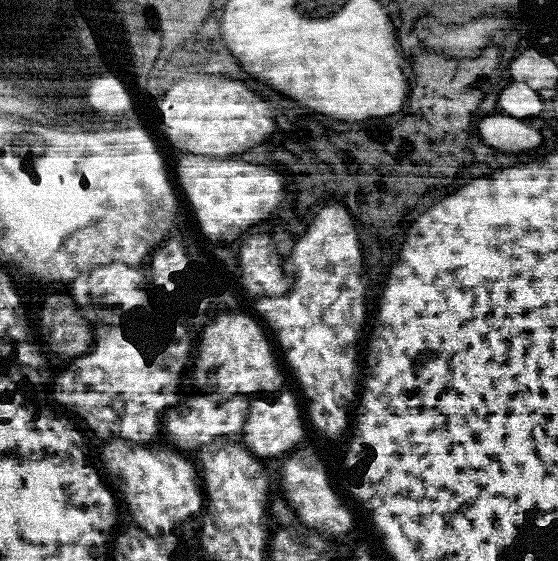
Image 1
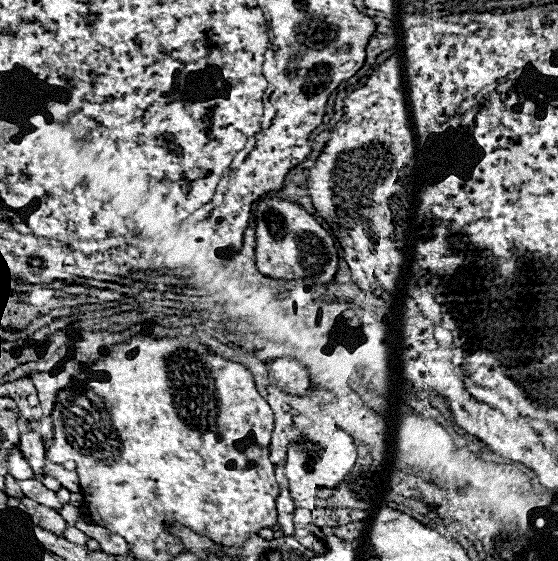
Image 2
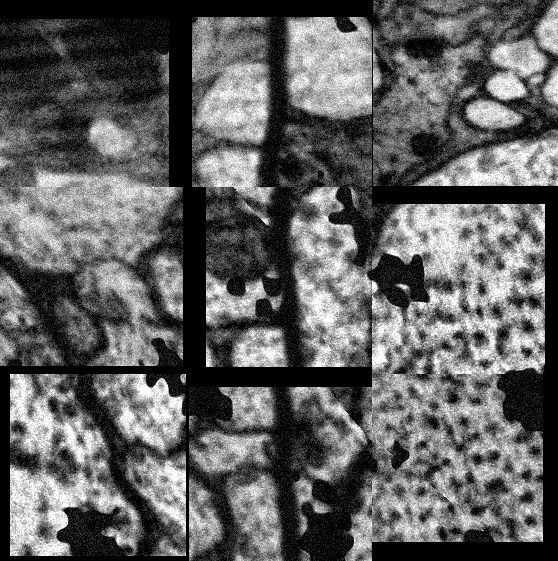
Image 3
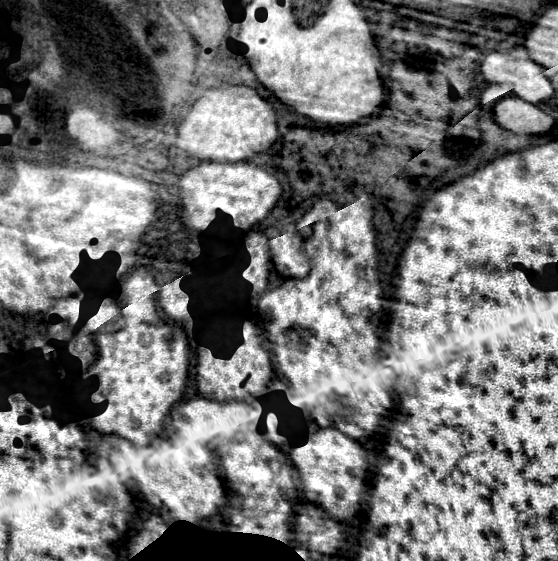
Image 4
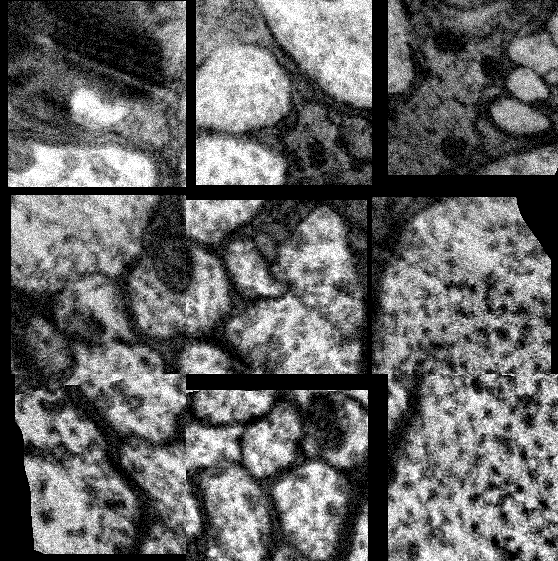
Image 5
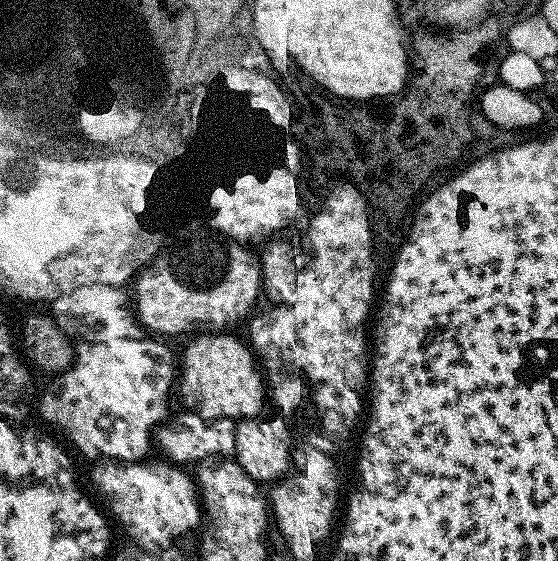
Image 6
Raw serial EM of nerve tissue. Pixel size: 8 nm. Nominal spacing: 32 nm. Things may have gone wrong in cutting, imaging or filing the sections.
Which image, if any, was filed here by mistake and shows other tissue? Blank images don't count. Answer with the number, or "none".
2

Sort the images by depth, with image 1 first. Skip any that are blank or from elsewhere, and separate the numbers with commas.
1, 6, 5, 3, 4

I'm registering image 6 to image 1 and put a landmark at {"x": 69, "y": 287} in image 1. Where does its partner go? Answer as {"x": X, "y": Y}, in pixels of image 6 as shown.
{"x": 51, "y": 306}

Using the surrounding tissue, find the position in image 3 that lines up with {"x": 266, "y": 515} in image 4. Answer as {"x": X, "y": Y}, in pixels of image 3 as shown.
{"x": 272, "y": 556}

